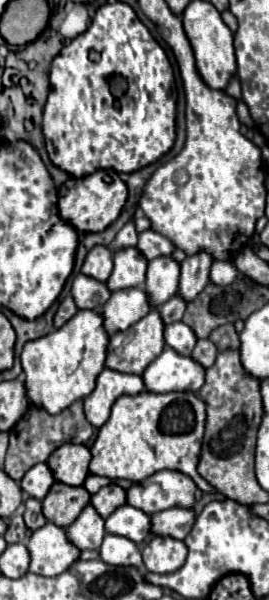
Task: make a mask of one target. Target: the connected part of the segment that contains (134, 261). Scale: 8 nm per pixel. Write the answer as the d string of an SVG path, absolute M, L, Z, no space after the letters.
M137 247L115 251L113 261L115 261L115 269L113 269L111 277L107 279L107 287L111 291L145 285L147 259L141 257L141 251Z

